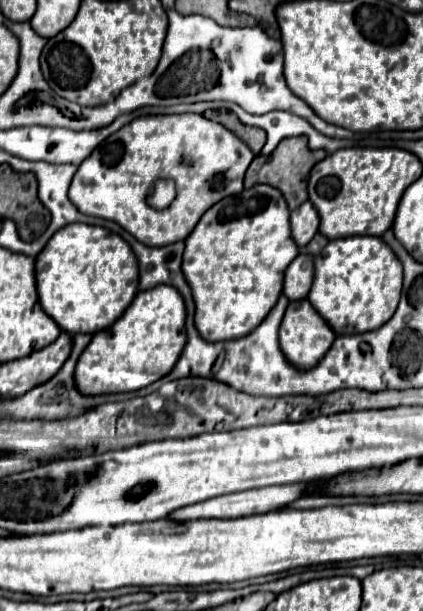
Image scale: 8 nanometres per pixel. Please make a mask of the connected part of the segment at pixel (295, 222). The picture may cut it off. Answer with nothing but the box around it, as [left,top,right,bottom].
[291,201,319,247]

